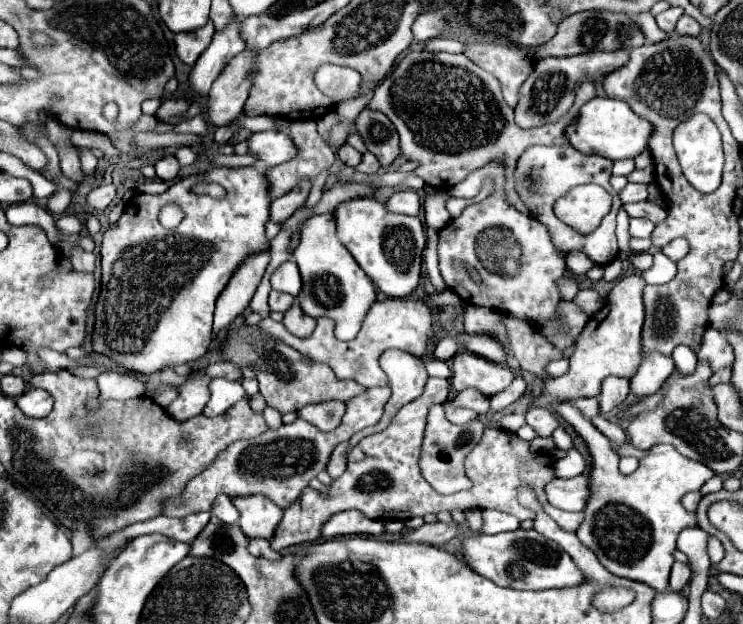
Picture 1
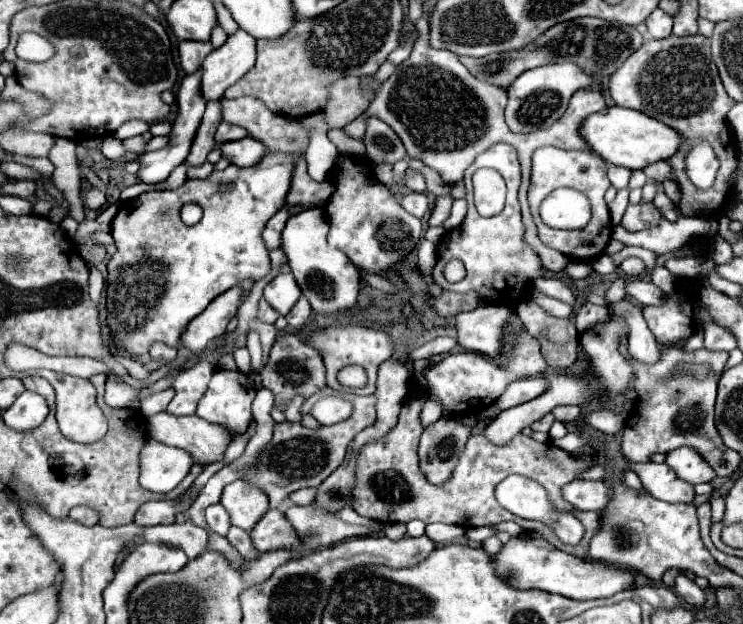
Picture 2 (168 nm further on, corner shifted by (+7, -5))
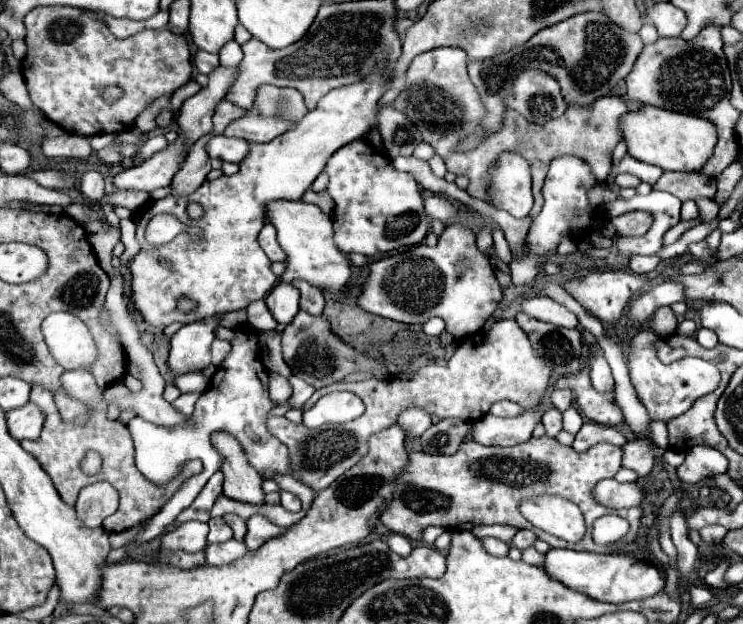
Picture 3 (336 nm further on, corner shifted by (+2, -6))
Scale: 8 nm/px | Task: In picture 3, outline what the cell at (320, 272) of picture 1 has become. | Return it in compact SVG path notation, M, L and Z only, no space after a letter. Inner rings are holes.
M302 200L296 202L270 202L268 204L268 220L278 230L278 244L286 252L288 268L282 274L282 282L292 280L306 280L312 286L320 288L324 294L330 294L332 298L338 298L350 276L350 258L338 250L334 244L334 228L332 228L332 216L324 214L318 206L306 204Z

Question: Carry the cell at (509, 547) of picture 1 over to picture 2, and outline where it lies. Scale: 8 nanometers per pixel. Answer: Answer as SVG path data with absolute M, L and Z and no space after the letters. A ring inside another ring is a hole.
M511 537L507 545L503 545L501 553L495 557L497 575L503 581L509 581L515 589L541 589L549 593L557 593L563 597L571 597L577 601L611 597L619 591L631 589L635 585L635 577L631 571L613 567L601 561L585 561L575 555L567 555L565 551L555 549L545 539L517 539Z

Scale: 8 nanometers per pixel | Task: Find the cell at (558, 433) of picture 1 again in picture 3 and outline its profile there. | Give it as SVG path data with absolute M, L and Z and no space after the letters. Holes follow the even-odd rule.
M568 408L566 412L564 412L564 430L566 432L570 432L570 434L576 434L578 430L580 430L580 426L582 426L582 416L576 412L576 408Z

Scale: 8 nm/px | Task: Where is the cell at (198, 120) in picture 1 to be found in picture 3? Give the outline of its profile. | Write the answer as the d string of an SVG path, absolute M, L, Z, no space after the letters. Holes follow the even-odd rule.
M164 136L148 138L148 140L146 140L146 144L144 144L144 146L142 146L142 150L140 150L140 156L142 156L142 158L150 158L154 152L164 150L166 146L168 146L168 142L166 142L166 138L164 138Z

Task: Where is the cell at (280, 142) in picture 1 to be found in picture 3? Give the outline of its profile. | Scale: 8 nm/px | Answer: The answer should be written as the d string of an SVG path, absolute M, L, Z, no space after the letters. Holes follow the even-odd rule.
M214 136L210 142L208 142L208 154L212 158L220 158L222 162L234 162L234 164L240 164L248 150L250 150L250 144L242 138L226 138L226 136Z

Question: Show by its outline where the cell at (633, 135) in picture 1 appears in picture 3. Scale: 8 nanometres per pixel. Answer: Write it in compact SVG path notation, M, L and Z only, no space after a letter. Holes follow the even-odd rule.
M642 106L636 112L624 114L620 118L620 132L632 158L672 172L700 170L716 144L716 130L712 122L654 106Z

